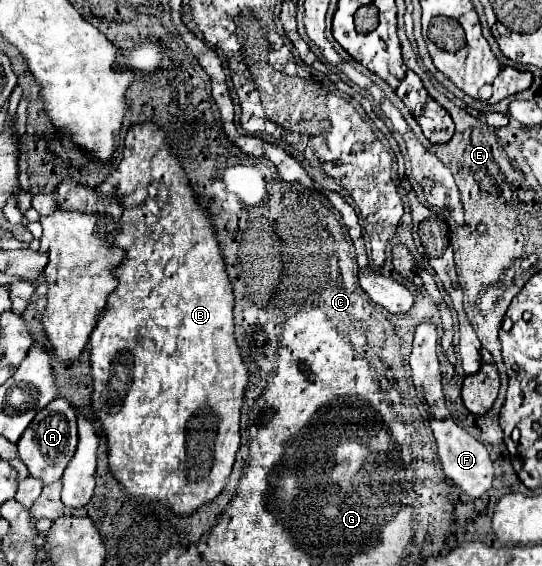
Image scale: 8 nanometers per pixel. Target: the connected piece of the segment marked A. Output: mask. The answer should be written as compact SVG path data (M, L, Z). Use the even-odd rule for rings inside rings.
M56 398L34 416L34 420L30 422L30 426L26 428L26 432L22 434L22 438L18 440L16 446L18 446L20 458L28 466L28 472L34 478L40 478L44 484L50 484L50 482L56 482L62 478L66 464L74 456L76 444L78 444L76 410L72 408L72 404L68 400Z

